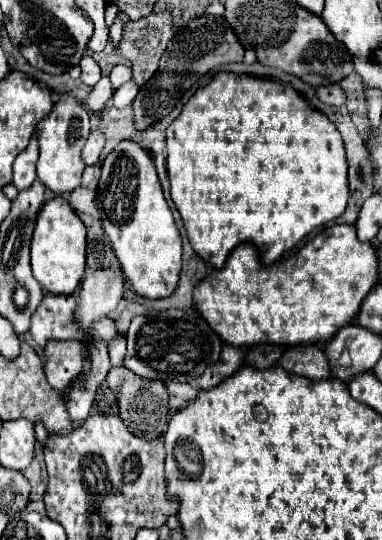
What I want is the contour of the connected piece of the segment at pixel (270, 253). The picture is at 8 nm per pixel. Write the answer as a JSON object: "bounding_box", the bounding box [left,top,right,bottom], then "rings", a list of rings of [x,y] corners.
{"bounding_box":[167,73,349,269],"rings":[[[217,73],[207,87],[199,89],[183,107],[181,115],[169,125],[167,129],[167,173],[171,181],[171,199],[181,213],[181,219],[187,229],[187,237],[191,241],[191,247],[195,253],[205,259],[209,265],[221,269],[227,255],[239,245],[239,243],[253,243],[259,247],[259,255],[263,263],[275,263],[287,249],[291,249],[295,243],[299,243],[307,233],[311,233],[315,227],[337,219],[345,207],[349,197],[347,187],[347,161],[345,161],[345,149],[339,129],[315,107],[311,107],[291,85],[281,83],[277,79],[265,79],[265,77],[253,77],[253,75],[235,75],[235,73]]]}

